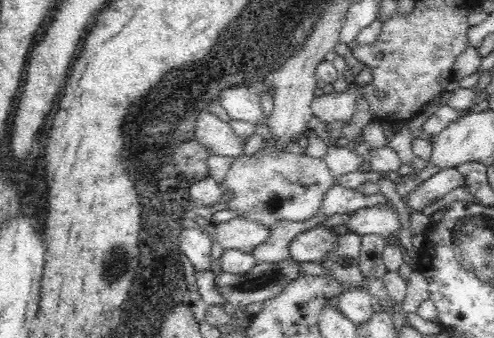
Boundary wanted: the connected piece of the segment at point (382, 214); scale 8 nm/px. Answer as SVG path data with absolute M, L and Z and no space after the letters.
M390 201L387 205L373 205L350 212L344 224L353 233L361 236L375 233L381 235L385 241L401 227L397 210Z

